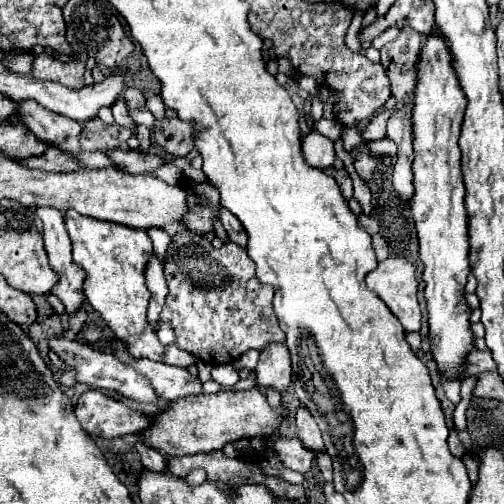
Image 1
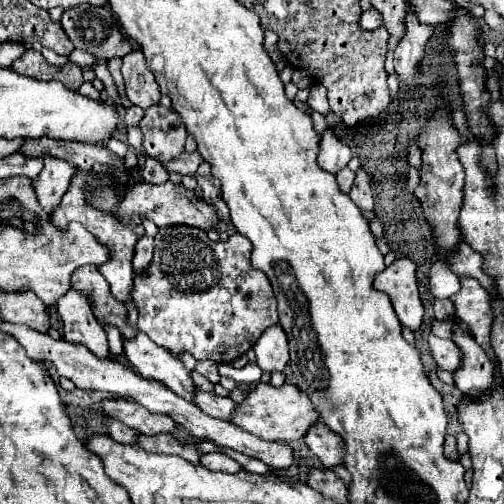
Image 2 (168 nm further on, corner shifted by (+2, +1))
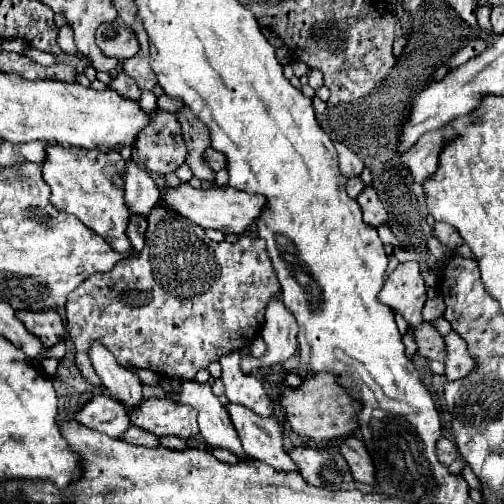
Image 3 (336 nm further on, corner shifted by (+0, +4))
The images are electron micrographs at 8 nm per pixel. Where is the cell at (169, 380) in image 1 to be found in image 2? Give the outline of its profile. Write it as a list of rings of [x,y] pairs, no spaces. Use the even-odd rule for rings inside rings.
[[[196,387],[194,389],[194,405],[198,405],[210,417],[228,421],[236,403],[230,397],[218,397],[216,393],[208,393],[208,391],[202,391]]]

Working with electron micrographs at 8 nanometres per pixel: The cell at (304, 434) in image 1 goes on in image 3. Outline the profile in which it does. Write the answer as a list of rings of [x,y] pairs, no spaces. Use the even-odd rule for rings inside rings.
[[[348,438],[340,446],[340,454],[346,458],[354,480],[376,486],[376,468],[374,468],[372,456],[368,454],[366,446],[362,446],[360,438]]]

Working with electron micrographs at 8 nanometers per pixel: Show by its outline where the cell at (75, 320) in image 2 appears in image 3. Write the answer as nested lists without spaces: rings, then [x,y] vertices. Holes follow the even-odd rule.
[[[100,342],[92,344],[90,348],[90,358],[96,374],[108,388],[110,396],[114,396],[118,402],[122,402],[128,410],[136,408],[142,404],[142,382],[138,374],[122,368],[112,352],[108,352]]]

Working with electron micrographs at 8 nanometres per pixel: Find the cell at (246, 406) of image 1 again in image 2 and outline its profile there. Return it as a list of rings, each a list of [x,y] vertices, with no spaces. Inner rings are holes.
[[[258,383],[236,405],[238,407],[234,409],[234,417],[230,419],[230,423],[234,423],[236,427],[248,433],[260,435],[262,439],[268,439],[268,441],[282,441],[282,443],[298,441],[306,435],[308,427],[318,423],[318,413],[314,411],[310,399],[306,399],[306,395],[302,395],[302,391],[298,391],[298,387],[290,383],[284,383],[282,387]]]

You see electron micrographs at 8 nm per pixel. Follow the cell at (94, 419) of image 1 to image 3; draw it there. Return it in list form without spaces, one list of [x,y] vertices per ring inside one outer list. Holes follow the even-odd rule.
[[[148,398],[138,408],[130,410],[132,424],[156,434],[156,436],[178,436],[178,438],[192,438],[198,434],[198,412],[176,404],[168,398]]]

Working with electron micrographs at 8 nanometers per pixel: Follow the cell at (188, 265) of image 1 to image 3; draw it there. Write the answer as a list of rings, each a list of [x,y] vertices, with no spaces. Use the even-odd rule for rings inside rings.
[[[160,202],[148,214],[146,244],[142,252],[122,260],[108,274],[90,276],[76,292],[72,292],[72,296],[68,296],[66,328],[76,346],[76,366],[92,386],[102,386],[88,356],[90,344],[96,340],[128,370],[146,368],[160,376],[188,380],[194,378],[200,368],[208,368],[210,362],[220,360],[220,356],[248,346],[264,324],[264,310],[272,296],[280,296],[280,284],[262,238],[242,234],[236,244],[216,244],[206,238],[200,226]]]

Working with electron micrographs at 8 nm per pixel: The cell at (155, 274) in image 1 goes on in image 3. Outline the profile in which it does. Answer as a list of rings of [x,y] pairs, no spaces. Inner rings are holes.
[[[130,214],[126,236],[130,238],[136,252],[140,252],[140,248],[144,248],[144,232],[146,232],[146,218],[140,214]]]

